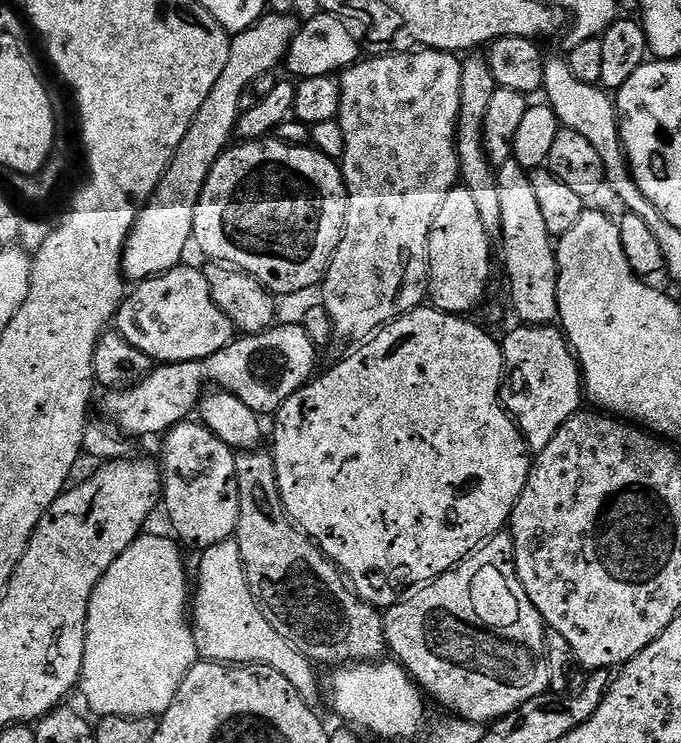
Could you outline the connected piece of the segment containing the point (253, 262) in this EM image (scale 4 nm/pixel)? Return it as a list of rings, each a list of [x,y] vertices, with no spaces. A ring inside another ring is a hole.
[[[265,138],[263,140],[250,140],[229,146],[214,162],[210,174],[204,183],[202,194],[198,198],[198,206],[194,210],[194,230],[192,238],[195,247],[200,247],[208,255],[207,259],[212,262],[223,262],[241,272],[246,272],[257,280],[266,291],[277,298],[292,296],[295,292],[304,292],[321,283],[332,261],[332,255],[338,250],[338,242],[344,233],[346,222],[346,210],[348,209],[348,191],[344,185],[344,173],[341,165],[335,160],[326,158],[326,154],[316,151],[311,146],[293,146],[284,143],[283,140]]]

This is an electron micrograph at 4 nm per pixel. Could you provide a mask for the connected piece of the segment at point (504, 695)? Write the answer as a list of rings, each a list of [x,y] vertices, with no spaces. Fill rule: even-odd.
[[[511,531],[497,532],[462,563],[437,580],[417,587],[409,596],[409,600],[397,599],[383,613],[387,651],[396,655],[393,657],[431,699],[433,696],[442,707],[457,712],[459,719],[488,726],[518,710],[530,698],[549,691],[546,625],[516,573]]]

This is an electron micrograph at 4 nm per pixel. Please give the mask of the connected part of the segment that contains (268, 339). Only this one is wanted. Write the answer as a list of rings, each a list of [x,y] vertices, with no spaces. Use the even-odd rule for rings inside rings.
[[[280,322],[265,332],[233,339],[232,343],[218,350],[218,354],[210,354],[210,358],[205,360],[160,364],[153,367],[145,380],[138,381],[131,388],[105,391],[104,401],[100,404],[104,411],[102,416],[105,421],[115,424],[125,437],[159,437],[177,424],[185,423],[191,417],[188,415],[197,411],[209,386],[234,394],[234,398],[246,402],[246,406],[258,414],[274,414],[297,390],[313,379],[317,371],[316,356],[318,350],[314,342],[310,342],[310,334],[306,334],[303,323]]]

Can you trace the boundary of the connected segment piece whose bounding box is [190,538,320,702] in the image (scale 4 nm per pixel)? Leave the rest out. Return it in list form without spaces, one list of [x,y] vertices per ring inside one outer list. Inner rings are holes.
[[[233,538],[203,549],[200,577],[194,580],[194,607],[190,612],[196,651],[205,661],[218,664],[261,664],[270,666],[300,692],[303,700],[315,701],[320,692],[313,661],[286,642],[264,616],[264,609],[252,597],[242,554]],[[196,604],[196,609],[195,608]],[[313,668],[313,669],[312,669]]]

